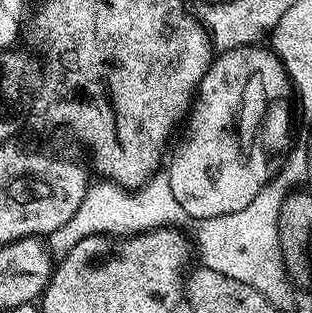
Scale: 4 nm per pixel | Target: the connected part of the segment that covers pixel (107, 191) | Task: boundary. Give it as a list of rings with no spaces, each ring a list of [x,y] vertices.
[[[154,178],[148,184],[141,185],[136,190],[120,188],[117,184],[108,182],[90,183],[85,189],[83,202],[63,226],[59,226],[47,237],[47,247],[54,257],[66,256],[79,242],[92,236],[108,236],[110,238],[128,238],[138,236],[141,232],[165,230],[173,226],[183,209],[175,202],[175,194],[171,194],[168,179]]]

